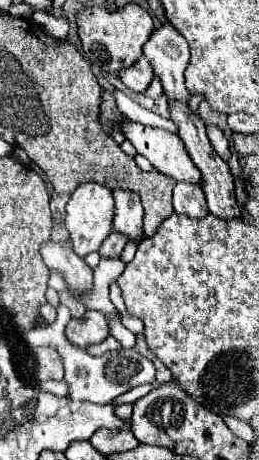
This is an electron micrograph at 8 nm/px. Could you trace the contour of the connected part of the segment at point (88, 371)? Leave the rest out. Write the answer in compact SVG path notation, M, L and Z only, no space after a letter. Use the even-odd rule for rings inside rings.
M64 304L58 306L58 318L52 324L40 326L42 328L42 338L46 338L46 342L42 342L40 346L54 346L54 350L60 354L62 362L64 362L64 380L68 382L70 390L68 396L72 400L86 400L86 402L94 402L94 404L110 404L116 396L120 396L122 392L128 392L134 386L140 384L154 384L154 374L156 368L154 364L144 358L142 354L138 354L134 348L132 350L116 350L116 352L106 352L102 356L90 356L84 352L84 348L78 348L74 344L70 344L64 336L64 320L70 320L70 312Z

